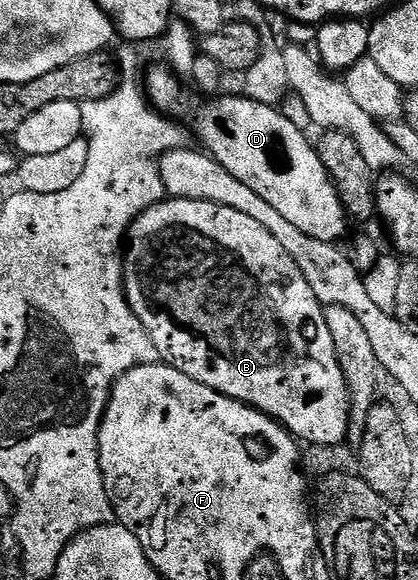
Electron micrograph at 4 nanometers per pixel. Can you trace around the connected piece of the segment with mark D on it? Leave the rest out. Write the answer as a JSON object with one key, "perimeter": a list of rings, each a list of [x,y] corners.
{"perimeter":[[[248,96],[225,97],[210,97],[206,101],[209,103],[198,112],[197,119],[193,122],[193,130],[201,141],[200,149],[212,154],[220,166],[227,168],[227,172],[235,176],[235,180],[247,184],[247,188],[252,188],[262,200],[273,205],[290,224],[299,228],[299,232],[307,232],[307,236],[315,236],[315,240],[340,243],[340,238],[345,234],[347,215],[327,168],[323,168],[323,160],[319,160],[314,143],[305,139],[306,131],[291,124],[291,120],[287,120],[287,116],[277,106],[256,102]]]}

